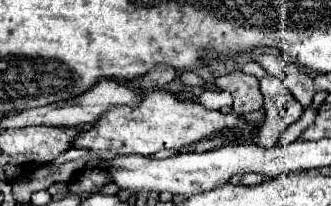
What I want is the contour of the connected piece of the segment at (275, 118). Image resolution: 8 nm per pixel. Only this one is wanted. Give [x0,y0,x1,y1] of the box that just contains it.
[255,76,303,146]

